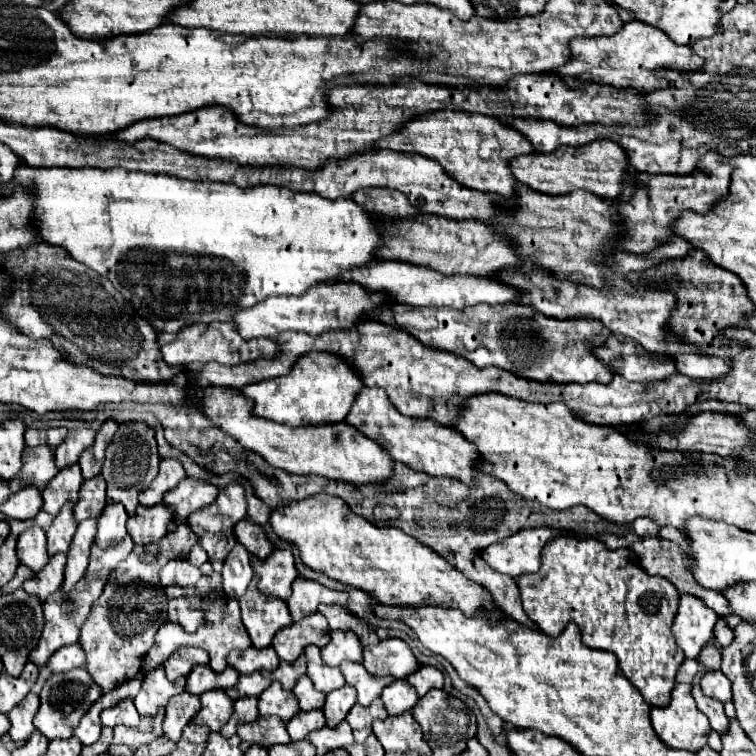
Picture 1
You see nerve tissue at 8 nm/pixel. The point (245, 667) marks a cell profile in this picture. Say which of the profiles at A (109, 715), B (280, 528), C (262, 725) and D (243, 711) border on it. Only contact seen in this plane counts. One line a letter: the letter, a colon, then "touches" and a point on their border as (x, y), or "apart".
A: apart
B: apart
C: apart
D: apart

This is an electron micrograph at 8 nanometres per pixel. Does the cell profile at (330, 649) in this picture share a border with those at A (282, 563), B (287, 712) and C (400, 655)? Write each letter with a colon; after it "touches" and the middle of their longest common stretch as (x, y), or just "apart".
A: apart
B: apart
C: touches (361, 655)

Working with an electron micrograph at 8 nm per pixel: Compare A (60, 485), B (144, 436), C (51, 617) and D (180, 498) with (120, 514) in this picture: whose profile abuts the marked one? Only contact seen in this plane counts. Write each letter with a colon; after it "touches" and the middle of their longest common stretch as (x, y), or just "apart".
A: apart
B: touches (123, 506)
C: touches (110, 545)
D: apart

